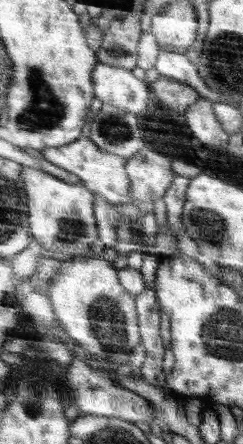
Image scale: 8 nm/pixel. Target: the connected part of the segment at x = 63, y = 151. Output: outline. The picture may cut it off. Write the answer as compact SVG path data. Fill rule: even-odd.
M84 136L76 142L59 147L50 147L41 150L41 152L45 159L49 160L49 163L78 175L82 184L89 188L89 191L92 191L95 197L103 195L104 199L113 205L127 204L131 206L133 204L130 198L132 182L125 169L128 163L127 158L103 151L100 147L97 147L96 143L93 143L91 138Z

